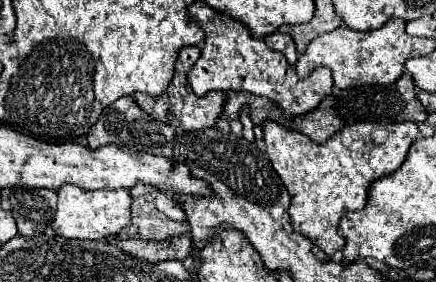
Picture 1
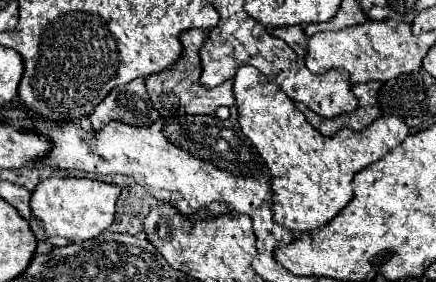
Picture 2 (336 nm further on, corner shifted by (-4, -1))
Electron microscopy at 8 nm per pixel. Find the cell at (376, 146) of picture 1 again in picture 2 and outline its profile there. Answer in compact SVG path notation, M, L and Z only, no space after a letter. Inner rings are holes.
M254 66L236 70L234 96L240 128L270 168L274 222L292 232L308 232L334 218L352 198L352 176L378 162L408 136L408 126L398 116L382 116L358 132L340 128L334 136L322 136L304 120L294 102Z

